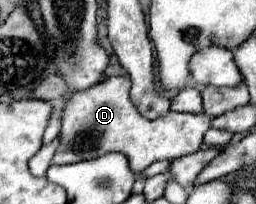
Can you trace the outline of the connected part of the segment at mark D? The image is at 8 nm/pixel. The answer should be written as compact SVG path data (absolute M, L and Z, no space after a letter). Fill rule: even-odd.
M110 76L90 86L88 90L76 92L64 106L62 112L62 130L60 130L60 146L52 158L52 164L74 164L88 158L100 158L108 152L120 152L128 158L132 172L146 170L152 162L158 160L172 160L186 154L200 150L202 136L210 128L210 118L206 114L182 114L182 112L168 112L164 118L146 120L140 116L136 106L130 100L130 78L128 76Z

